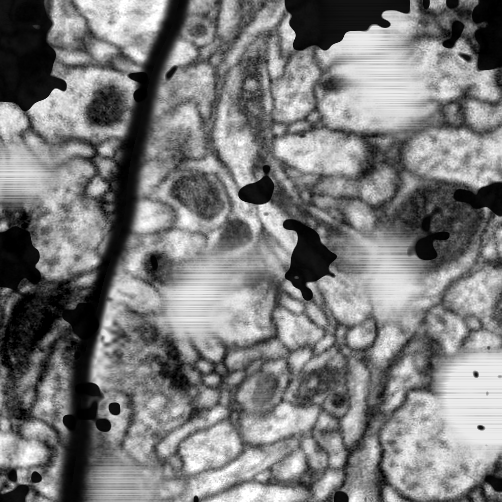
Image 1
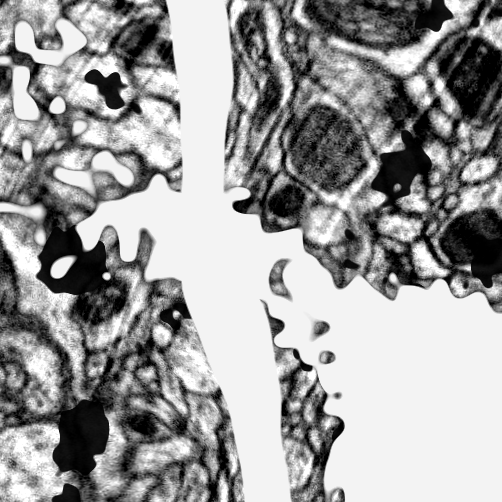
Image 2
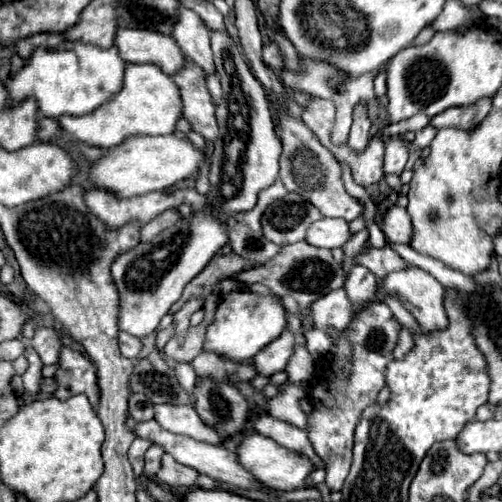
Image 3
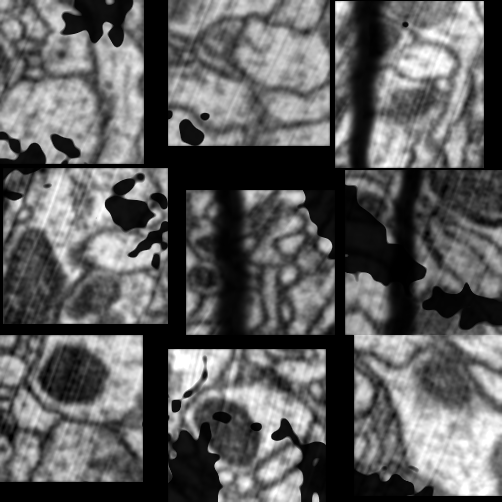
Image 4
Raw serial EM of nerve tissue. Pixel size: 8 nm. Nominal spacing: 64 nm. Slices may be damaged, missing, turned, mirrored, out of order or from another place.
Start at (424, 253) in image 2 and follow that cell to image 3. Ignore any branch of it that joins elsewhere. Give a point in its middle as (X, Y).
(418, 290)

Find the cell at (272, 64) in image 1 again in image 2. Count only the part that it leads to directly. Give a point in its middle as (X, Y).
(234, 180)

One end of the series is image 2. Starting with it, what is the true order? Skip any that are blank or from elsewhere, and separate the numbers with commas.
2, 4, 3, 1

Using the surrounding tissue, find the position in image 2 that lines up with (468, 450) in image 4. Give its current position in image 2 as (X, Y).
(62, 298)

